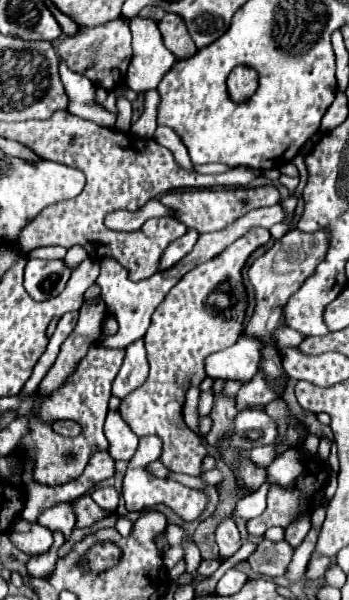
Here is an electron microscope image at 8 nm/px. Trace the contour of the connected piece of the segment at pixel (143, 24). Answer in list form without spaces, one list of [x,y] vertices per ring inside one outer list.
[[[134,17],[130,29],[134,57],[126,73],[126,85],[136,93],[156,89],[176,57],[162,43],[160,31],[152,19]]]

